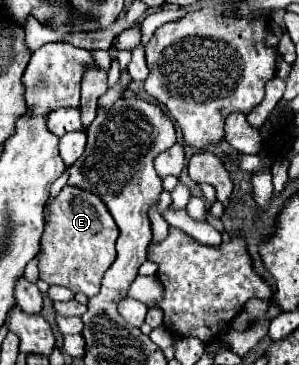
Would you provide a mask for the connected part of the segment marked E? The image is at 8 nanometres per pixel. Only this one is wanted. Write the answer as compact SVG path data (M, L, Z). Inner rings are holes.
M66 185L56 199L48 201L48 221L40 239L38 269L40 279L48 285L62 285L74 293L84 293L94 297L100 289L100 281L116 257L116 237L118 227L110 217L102 199L84 189Z

